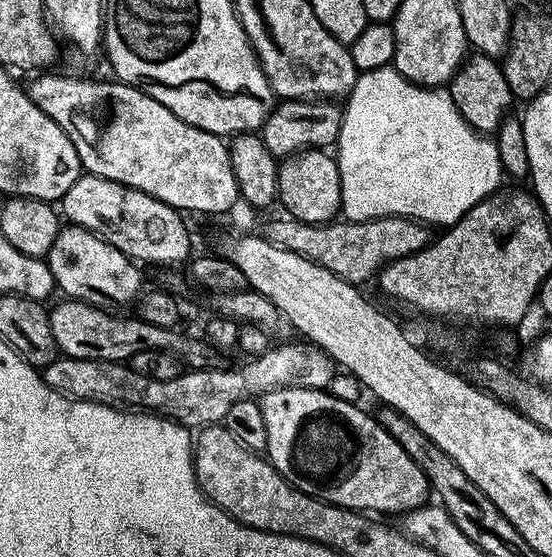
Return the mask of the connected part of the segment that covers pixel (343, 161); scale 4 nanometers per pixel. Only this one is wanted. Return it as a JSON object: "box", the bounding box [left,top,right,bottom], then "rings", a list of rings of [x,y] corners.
{"box":[338,66,505,226],"rings":[[[394,66],[360,71],[356,75],[355,84],[345,97],[338,148],[341,216],[350,221],[403,216],[427,226],[450,226],[465,213],[478,209],[478,204],[493,195],[495,187],[505,180],[494,139],[476,132],[461,118],[450,91],[443,86],[425,88],[414,84]]]}

